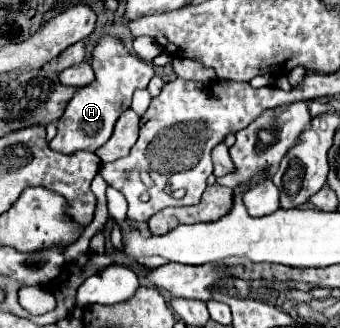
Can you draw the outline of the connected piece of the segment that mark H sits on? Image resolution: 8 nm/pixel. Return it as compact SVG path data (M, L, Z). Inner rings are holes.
M104 37L92 51L92 69L96 71L94 83L82 87L68 103L64 115L58 119L58 133L50 141L50 147L60 153L74 153L74 151L96 151L104 145L118 121L120 113L130 105L132 93L140 87L146 87L154 75L152 65L138 59L130 53L116 37Z

